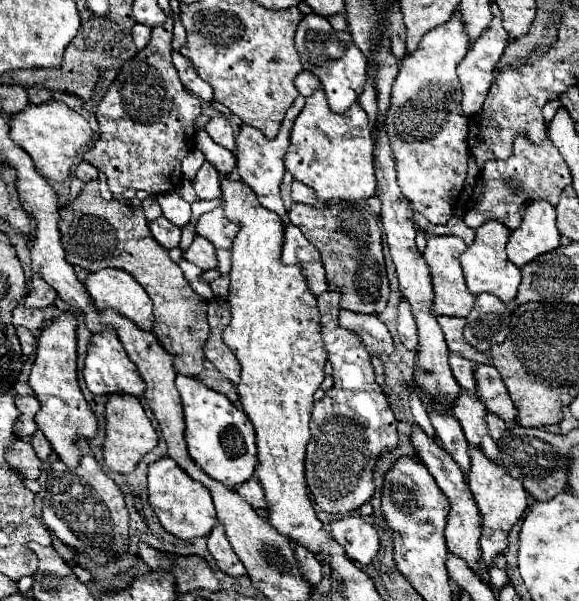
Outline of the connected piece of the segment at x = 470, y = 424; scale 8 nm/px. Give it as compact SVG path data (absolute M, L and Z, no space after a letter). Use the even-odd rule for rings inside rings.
M461 392L455 406L453 406L453 414L455 418L459 420L463 432L465 432L465 438L469 442L469 446L477 446L481 448L489 460L497 462L499 460L499 452L497 452L497 444L495 440L489 436L487 432L487 426L485 426L485 420L483 416L487 414L485 406L477 400L475 394L467 394L467 392Z

